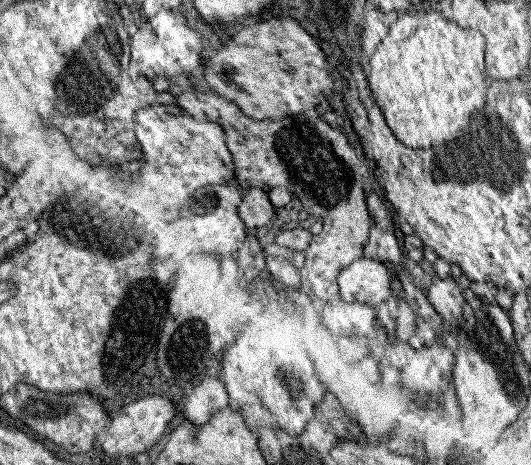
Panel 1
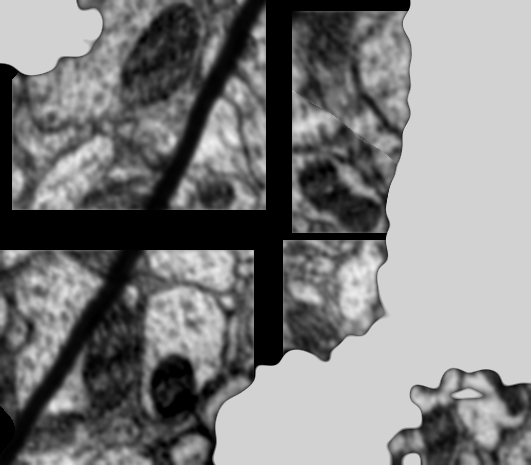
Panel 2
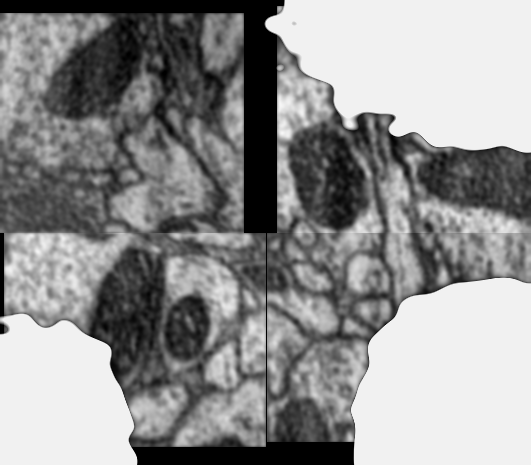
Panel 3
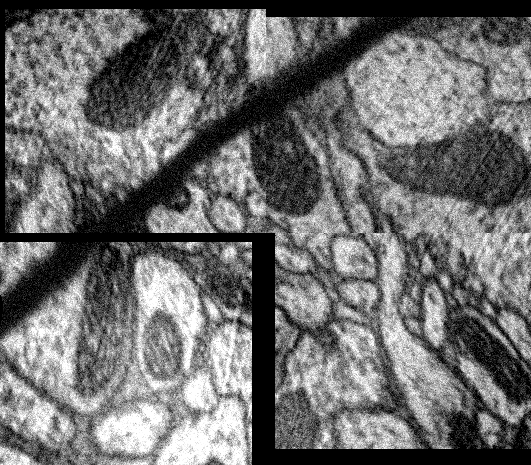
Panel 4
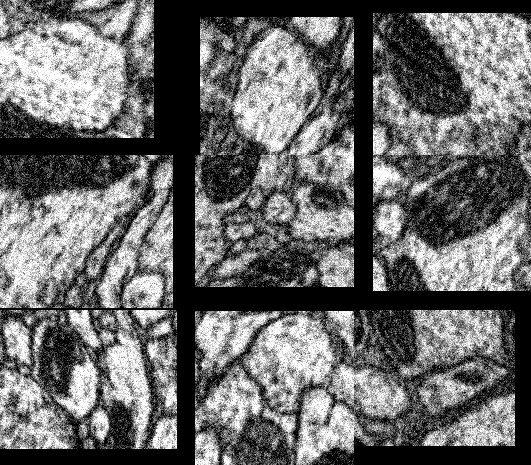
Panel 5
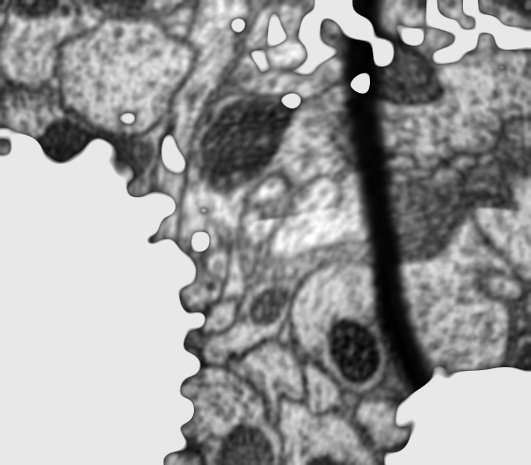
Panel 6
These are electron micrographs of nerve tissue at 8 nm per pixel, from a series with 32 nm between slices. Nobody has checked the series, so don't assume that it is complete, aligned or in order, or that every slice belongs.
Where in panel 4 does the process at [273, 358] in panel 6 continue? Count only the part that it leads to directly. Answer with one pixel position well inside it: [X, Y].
[238, 360]

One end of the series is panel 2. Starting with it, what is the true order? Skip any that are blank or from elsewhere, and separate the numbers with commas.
2, 1, 5, 4, 3, 6

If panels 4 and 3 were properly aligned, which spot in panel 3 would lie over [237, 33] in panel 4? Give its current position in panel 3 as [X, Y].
[194, 22]

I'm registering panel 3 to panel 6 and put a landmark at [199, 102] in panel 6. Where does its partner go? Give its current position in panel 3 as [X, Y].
[371, 125]

